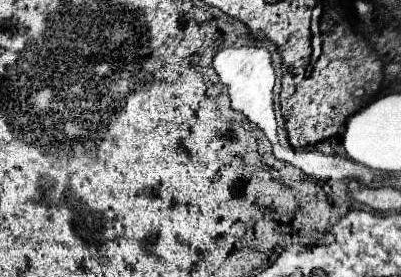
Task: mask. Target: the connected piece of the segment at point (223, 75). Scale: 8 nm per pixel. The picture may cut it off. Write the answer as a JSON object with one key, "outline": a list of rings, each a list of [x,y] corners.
{"outline":[[[227,46],[213,58],[213,68],[219,74],[219,80],[229,88],[231,108],[245,114],[253,124],[257,124],[265,136],[271,140],[273,148],[281,148],[277,140],[277,122],[273,110],[273,84],[275,72],[271,66],[271,54],[263,46]]]}

